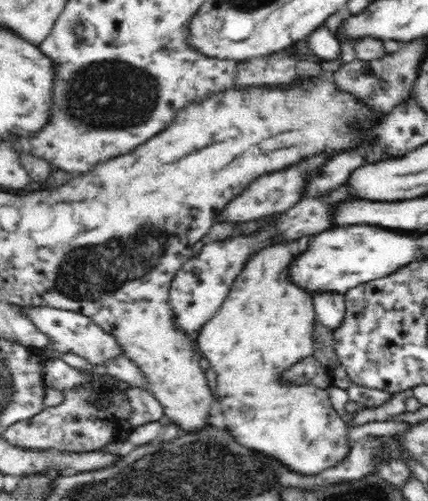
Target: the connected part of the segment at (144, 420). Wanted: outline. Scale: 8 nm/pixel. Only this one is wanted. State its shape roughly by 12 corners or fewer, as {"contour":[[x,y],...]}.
{"contour":[[125,386],[132,428],[159,421],[164,407],[149,391]]}

